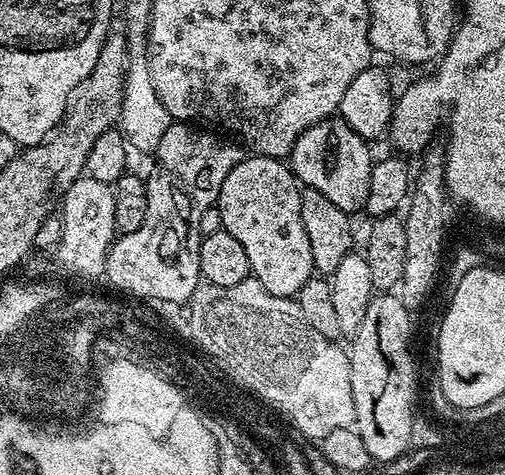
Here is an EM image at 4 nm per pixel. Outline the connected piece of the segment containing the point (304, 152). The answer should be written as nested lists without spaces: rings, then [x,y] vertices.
[[[339,115],[330,116],[327,120],[310,126],[294,142],[290,167],[292,175],[305,188],[318,190],[338,206],[338,210],[349,214],[363,209],[368,202],[370,194],[370,178],[372,177],[372,166],[374,155],[370,149],[369,141],[363,140]]]

